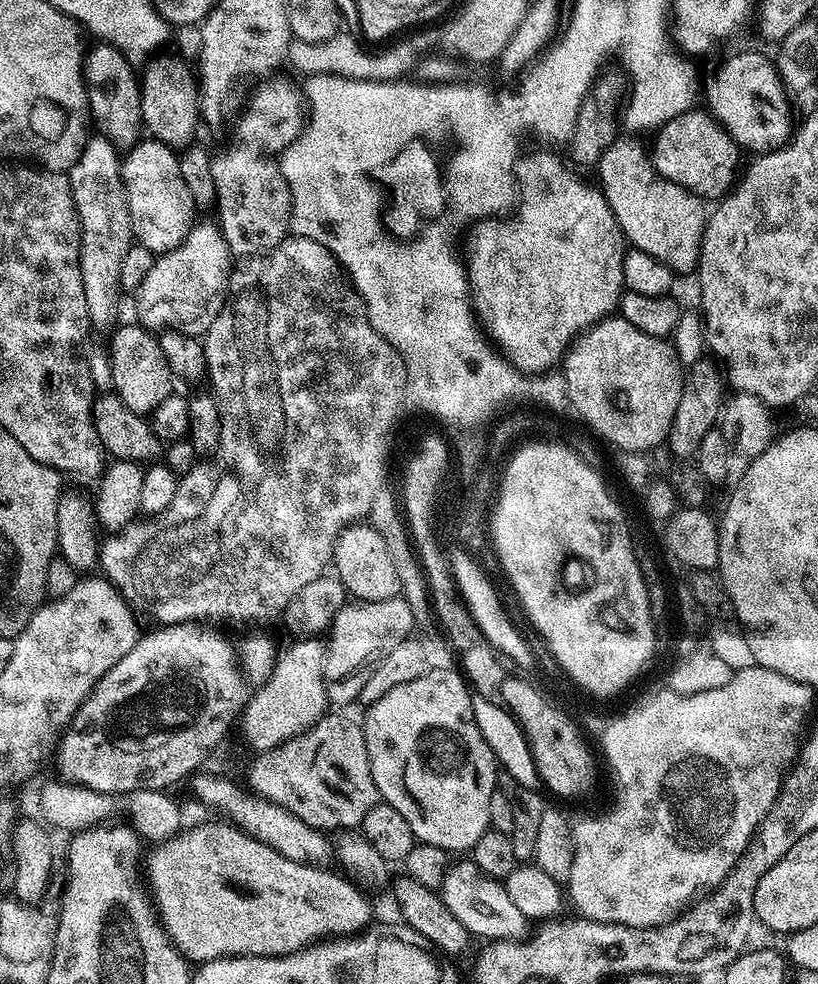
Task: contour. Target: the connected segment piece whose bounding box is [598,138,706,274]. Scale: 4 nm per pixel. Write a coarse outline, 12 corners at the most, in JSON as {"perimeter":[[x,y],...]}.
{"perimeter":[[616,138],[599,187],[625,241],[697,271],[705,201]]}

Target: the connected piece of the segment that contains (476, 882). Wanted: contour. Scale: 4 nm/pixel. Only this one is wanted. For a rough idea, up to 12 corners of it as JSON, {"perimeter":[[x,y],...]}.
{"perimeter":[[464,858],[442,895],[481,941],[529,939],[503,883]]}

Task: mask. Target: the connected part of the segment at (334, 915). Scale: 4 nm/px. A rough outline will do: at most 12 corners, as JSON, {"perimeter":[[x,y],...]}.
{"perimeter":[[231,823],[152,856],[185,960],[290,956],[369,927],[351,879]]}

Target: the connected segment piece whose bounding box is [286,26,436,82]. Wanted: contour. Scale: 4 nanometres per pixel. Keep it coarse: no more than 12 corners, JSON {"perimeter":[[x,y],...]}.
{"perimeter":[[436,26],[385,52],[341,30],[326,42],[293,39],[301,77],[366,82],[407,77],[432,52]]}

